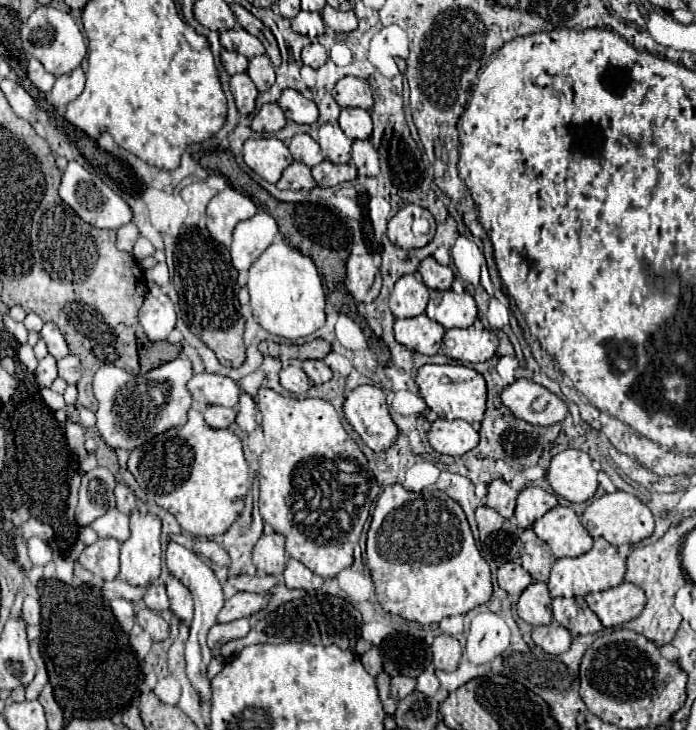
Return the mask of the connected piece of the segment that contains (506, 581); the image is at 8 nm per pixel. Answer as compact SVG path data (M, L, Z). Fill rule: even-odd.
M511 561L499 567L497 571L497 583L501 589L505 589L509 595L521 595L523 589L531 583L531 575L521 567L521 561Z

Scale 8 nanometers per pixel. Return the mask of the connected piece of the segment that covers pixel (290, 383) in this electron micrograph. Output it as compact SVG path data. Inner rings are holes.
M289 365L289 367L281 369L279 377L281 377L281 387L295 395L305 395L307 389L311 387L309 377L305 375L305 371L299 365Z

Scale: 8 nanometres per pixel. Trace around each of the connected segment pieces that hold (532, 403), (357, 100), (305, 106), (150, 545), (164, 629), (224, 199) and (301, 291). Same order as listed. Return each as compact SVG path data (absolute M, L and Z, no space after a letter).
M517 379L501 393L503 405L517 417L531 425L553 425L567 417L567 405L543 385L529 379Z
M343 77L341 81L337 81L335 101L341 107L361 107L361 109L373 107L373 95L369 83L357 77Z
M285 89L277 103L283 109L287 121L293 121L293 123L315 123L317 117L319 117L319 111L317 111L315 103L305 99L295 89Z
M135 509L131 515L131 537L121 543L119 579L147 587L161 573L161 519Z
M143 607L135 613L135 617L137 617L137 623L143 629L147 629L147 633L151 635L153 641L163 641L169 637L169 623L157 611Z
M227 187L225 191L219 191L207 205L207 231L215 241L229 247L235 225L251 219L255 213L257 207L251 197Z
M281 235L251 265L247 287L249 287L249 295L251 295L253 317L271 335L279 335L279 337L287 337L287 339L301 339L325 325L325 291L323 291L321 275L317 273L315 263L309 257L301 255L297 249L289 247Z

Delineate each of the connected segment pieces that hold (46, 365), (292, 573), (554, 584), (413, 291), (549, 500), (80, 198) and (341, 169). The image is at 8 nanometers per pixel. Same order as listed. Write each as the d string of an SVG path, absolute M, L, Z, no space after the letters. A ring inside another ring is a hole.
M47 355L45 359L39 361L35 377L43 387L51 387L51 383L57 379L57 367L55 367L55 357L53 355Z
M293 557L287 559L283 577L285 577L285 585L287 587L291 587L291 589L304 589L307 592L319 590L324 582L321 577L317 577L315 573L311 573L303 563L299 563Z
M603 537L595 539L595 545L589 553L575 559L557 559L551 567L549 577L549 593L551 597L583 597L593 591L605 591L619 585L625 577L625 559L617 555L617 549L611 547Z
M403 275L395 283L389 307L397 319L405 319L425 313L427 301L429 301L429 289L425 287L425 283L417 279L417 275Z
M525 487L519 497L517 497L517 507L515 507L515 519L521 529L531 527L535 519L545 515L557 505L557 497L543 491L541 487Z
M69 161L65 173L63 173L63 181L59 185L59 197L89 225L97 227L97 229L113 229L117 231L119 227L127 225L133 221L133 211L131 207L105 183L101 181L95 173L89 173L83 165L79 165L77 161Z
M321 161L311 169L313 179L317 181L319 187L335 187L345 181L353 181L357 177L357 167L353 163L345 165L335 165L331 161Z

